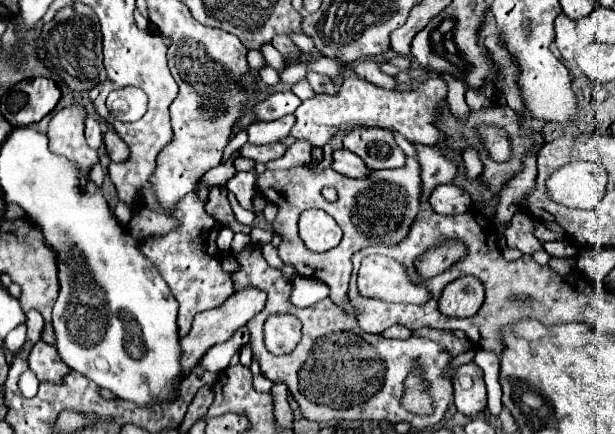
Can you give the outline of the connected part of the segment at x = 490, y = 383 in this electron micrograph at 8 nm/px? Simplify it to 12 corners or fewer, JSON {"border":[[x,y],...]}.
{"border":[[475,350],[473,362],[485,372],[489,412],[501,412],[499,354]]}

